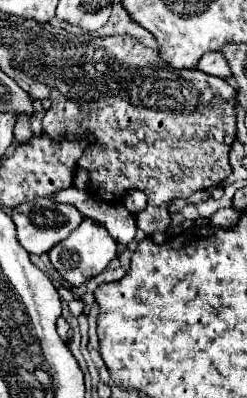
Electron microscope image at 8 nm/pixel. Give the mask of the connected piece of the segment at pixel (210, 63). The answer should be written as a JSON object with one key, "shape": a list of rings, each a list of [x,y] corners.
{"shape":[[[207,53],[199,59],[197,63],[197,69],[207,73],[207,75],[215,75],[215,77],[231,77],[231,71],[229,71],[229,65],[225,61],[225,57],[221,53]]]}

